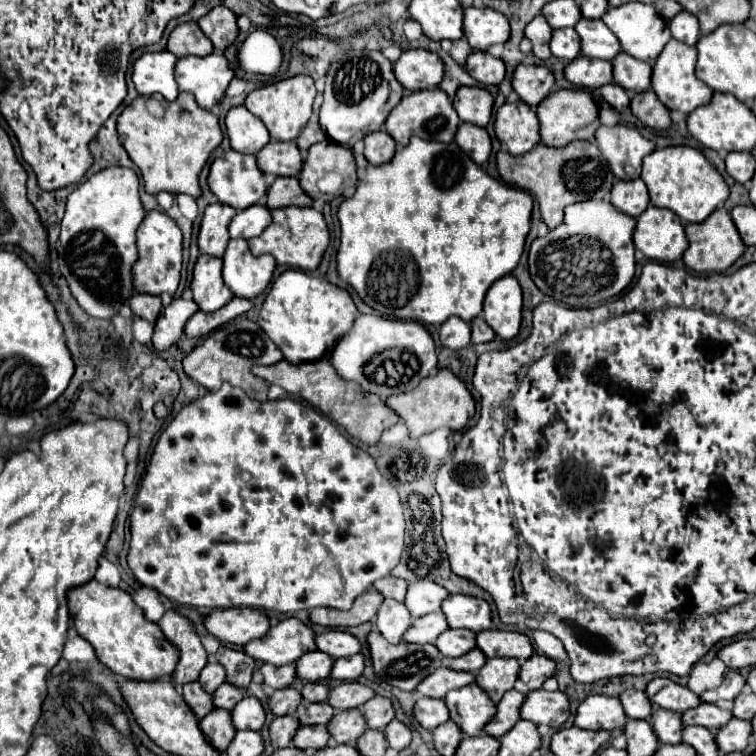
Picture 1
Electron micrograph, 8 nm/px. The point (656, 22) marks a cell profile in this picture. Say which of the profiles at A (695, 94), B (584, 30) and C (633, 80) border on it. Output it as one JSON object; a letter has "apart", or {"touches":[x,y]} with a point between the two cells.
{"A":{"touches":[662,51]},"B":{"touches":[613,33]},"C":{"touches":[636,57]}}

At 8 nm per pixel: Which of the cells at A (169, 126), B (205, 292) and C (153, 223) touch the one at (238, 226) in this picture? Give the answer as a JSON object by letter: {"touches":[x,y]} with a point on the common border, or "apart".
{"A":"apart","B":"apart","C":"apart"}

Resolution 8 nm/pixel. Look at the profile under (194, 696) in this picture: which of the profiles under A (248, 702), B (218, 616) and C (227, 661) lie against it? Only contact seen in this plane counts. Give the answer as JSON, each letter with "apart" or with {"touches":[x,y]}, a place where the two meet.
{"A":"apart","B":"apart","C":"apart"}

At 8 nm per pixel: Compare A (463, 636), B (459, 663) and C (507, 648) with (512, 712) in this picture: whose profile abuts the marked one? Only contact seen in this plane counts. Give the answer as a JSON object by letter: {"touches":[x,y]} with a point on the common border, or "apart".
{"A":"apart","B":"apart","C":"apart"}

